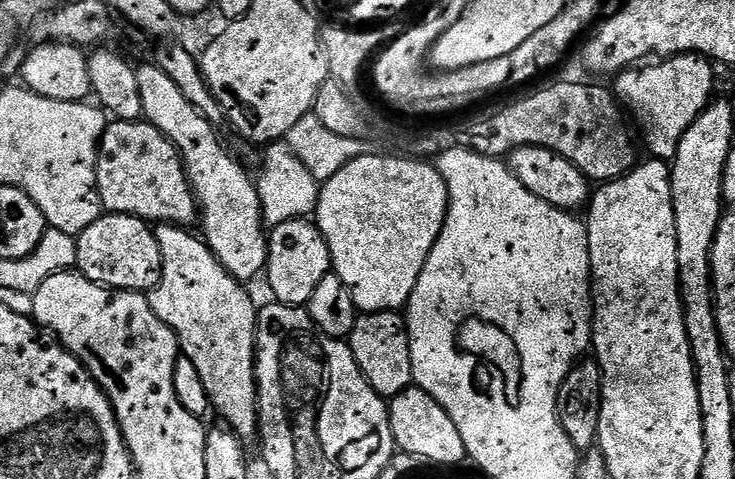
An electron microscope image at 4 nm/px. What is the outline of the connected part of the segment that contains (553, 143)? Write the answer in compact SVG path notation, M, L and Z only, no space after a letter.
M552 84L549 88L526 97L525 100L516 100L513 104L498 109L493 116L484 116L481 120L474 121L464 132L463 143L477 156L497 158L507 158L519 148L538 146L569 160L583 176L588 177L589 181L616 180L636 167L638 157L636 157L636 144L632 141L627 126L624 125L625 113L617 97L609 89L608 92L596 84Z

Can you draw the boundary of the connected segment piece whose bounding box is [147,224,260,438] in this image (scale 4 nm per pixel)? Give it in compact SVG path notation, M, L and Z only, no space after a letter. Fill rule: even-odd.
M174 224L155 225L154 231L158 238L158 246L162 250L162 278L158 282L158 286L147 293L150 306L154 310L154 314L158 314L158 318L162 318L162 322L166 322L166 326L170 326L170 330L176 333L176 338L180 341L180 350L183 356L190 358L190 362L194 362L194 366L198 370L198 375L202 378L202 386L206 386L209 405L214 409L214 412L217 412L224 419L221 421L241 438L247 438L247 436L255 437L260 422L260 399L256 393L256 314L258 304L252 301L251 294L244 289L247 287L241 281L233 278L224 269L222 262L218 262L218 258L208 249L208 245L204 243L199 235L191 236L188 233L191 231Z

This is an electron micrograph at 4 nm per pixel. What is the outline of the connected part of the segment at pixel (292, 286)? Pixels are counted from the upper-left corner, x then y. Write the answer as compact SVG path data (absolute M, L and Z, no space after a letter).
M311 219L282 222L282 226L271 229L268 236L268 262L266 277L271 299L277 304L289 304L295 308L307 305L310 294L318 287L318 282L332 272L330 250L324 235Z

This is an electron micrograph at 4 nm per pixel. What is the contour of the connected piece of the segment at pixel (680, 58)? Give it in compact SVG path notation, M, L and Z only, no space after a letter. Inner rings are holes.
M677 54L656 62L660 64L652 63L633 66L619 73L614 80L614 92L622 101L623 107L629 113L632 111L637 122L644 127L644 140L652 151L649 153L655 159L671 162L676 158L682 134L686 134L686 130L694 126L696 119L707 110L714 99L714 64L699 54Z

